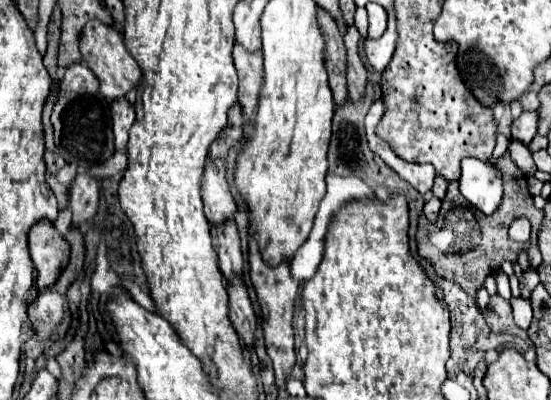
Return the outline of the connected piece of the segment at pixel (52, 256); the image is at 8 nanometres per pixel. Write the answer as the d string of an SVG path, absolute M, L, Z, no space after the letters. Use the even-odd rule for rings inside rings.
M39 221L29 231L29 255L37 269L37 289L53 285L69 263L69 243L49 221Z

